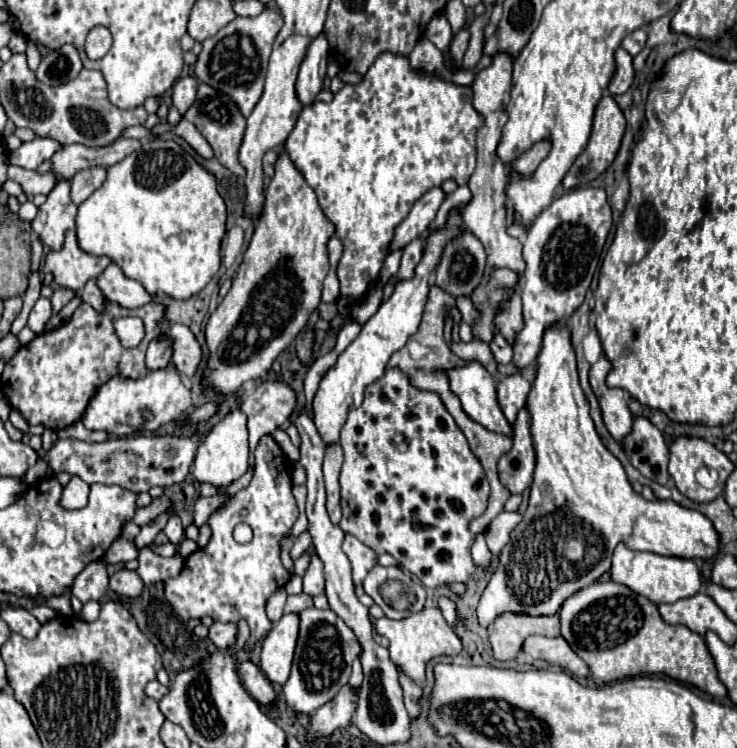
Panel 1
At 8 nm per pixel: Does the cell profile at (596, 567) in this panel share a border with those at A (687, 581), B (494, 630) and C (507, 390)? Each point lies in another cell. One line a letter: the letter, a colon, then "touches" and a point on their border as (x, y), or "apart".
A: touches (647, 551)
B: touches (523, 613)
C: touches (527, 394)

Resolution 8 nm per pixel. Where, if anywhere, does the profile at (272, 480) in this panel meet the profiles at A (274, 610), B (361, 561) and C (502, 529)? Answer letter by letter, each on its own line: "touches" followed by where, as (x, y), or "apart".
A: touches (265, 605)
B: apart
C: apart

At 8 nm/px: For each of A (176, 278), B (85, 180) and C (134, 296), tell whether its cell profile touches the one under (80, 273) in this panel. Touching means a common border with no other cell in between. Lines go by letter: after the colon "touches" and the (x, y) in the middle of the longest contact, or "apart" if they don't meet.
A: touches (89, 252)
B: apart
C: touches (103, 270)

